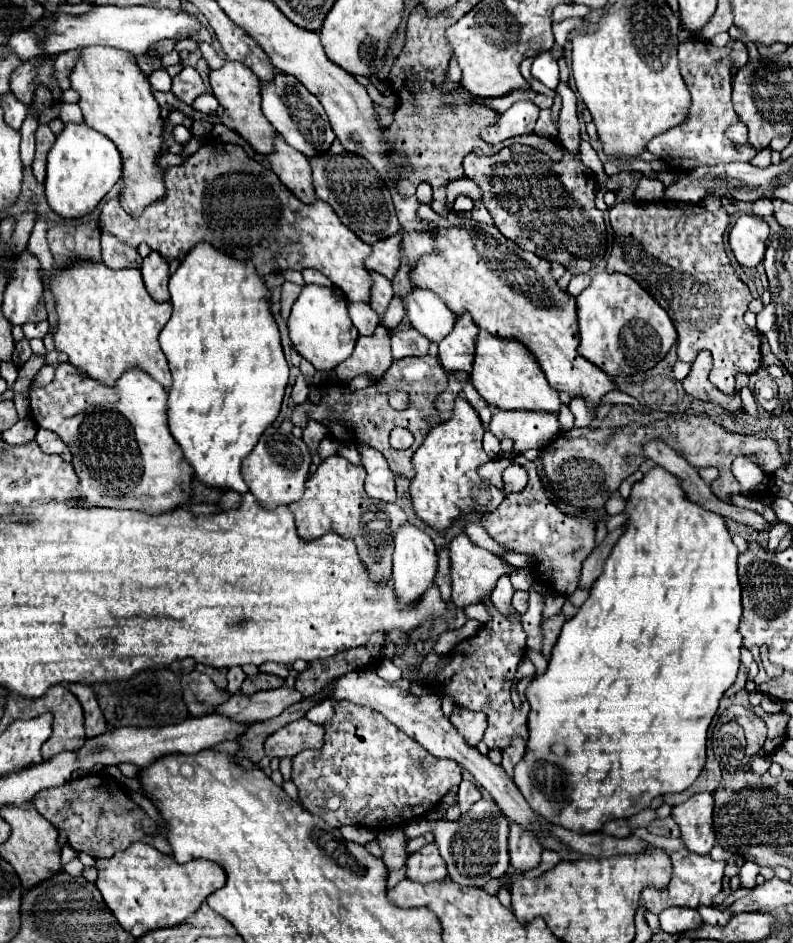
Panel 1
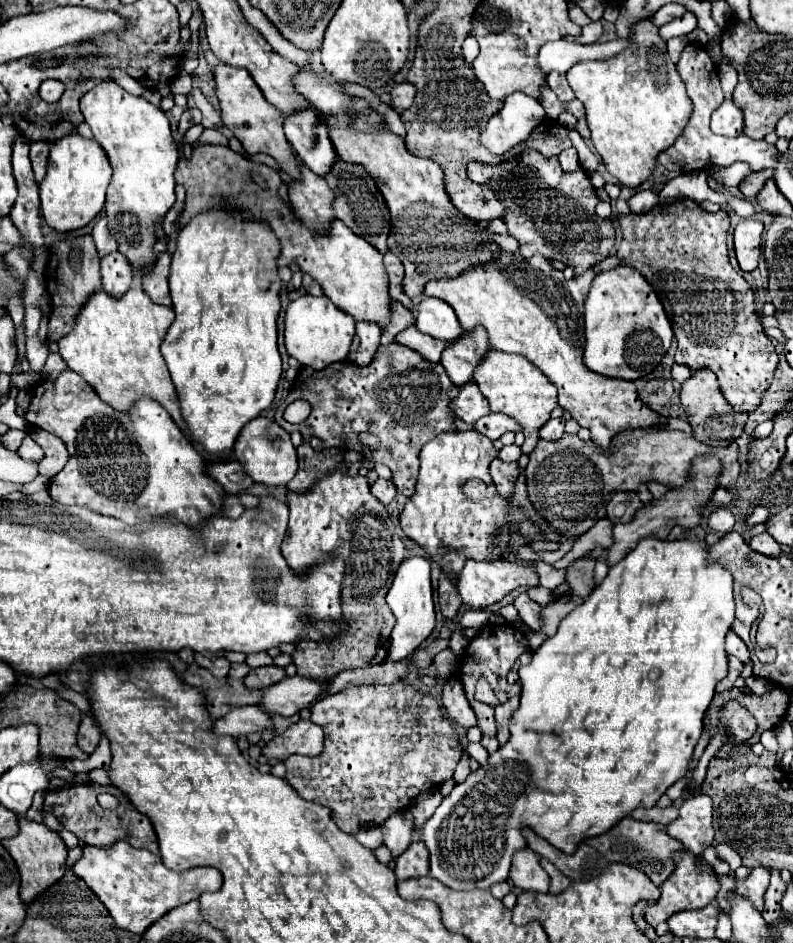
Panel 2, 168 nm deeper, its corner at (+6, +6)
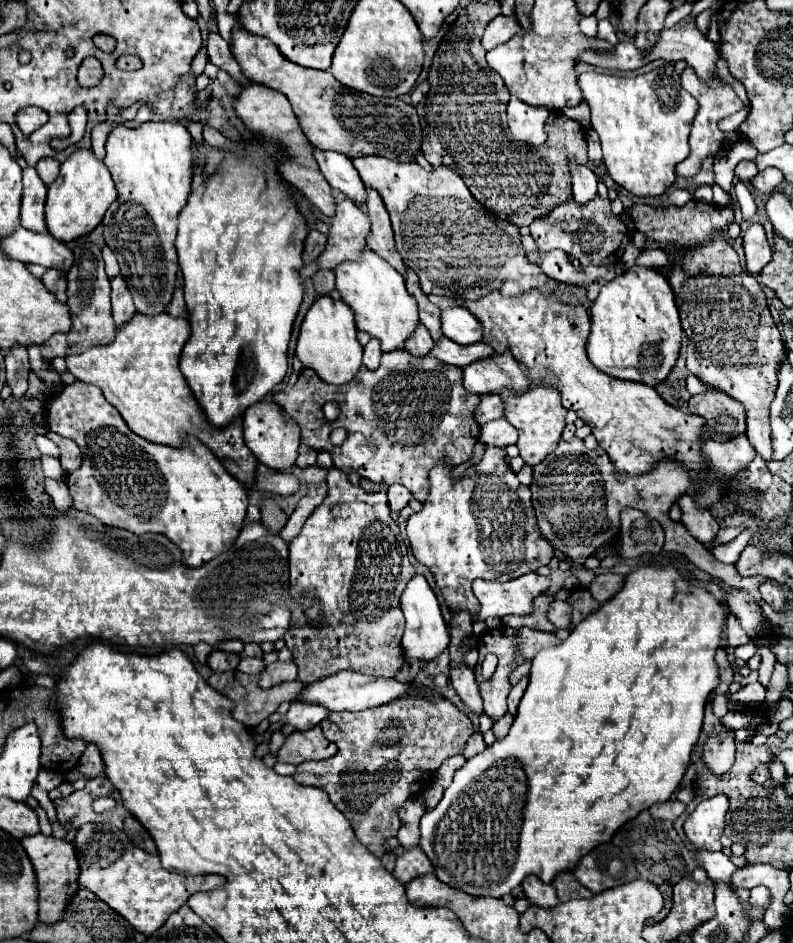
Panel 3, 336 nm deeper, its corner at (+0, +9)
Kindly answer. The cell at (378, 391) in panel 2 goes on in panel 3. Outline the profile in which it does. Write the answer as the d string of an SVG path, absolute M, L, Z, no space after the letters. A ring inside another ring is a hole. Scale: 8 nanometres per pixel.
M406 350L382 354L378 370L370 372L362 366L354 380L344 386L330 386L320 380L314 370L304 368L298 382L276 392L274 400L288 416L300 422L302 444L318 452L330 452L336 468L356 472L374 484L402 484L420 502L424 502L430 492L430 470L440 460L452 466L468 462L480 436L480 426L474 420L474 408L480 396L464 388L460 368L442 364L434 356L416 358ZM326 402L340 406L334 422L324 418L322 406ZM336 428L348 432L342 446L330 442L330 434Z

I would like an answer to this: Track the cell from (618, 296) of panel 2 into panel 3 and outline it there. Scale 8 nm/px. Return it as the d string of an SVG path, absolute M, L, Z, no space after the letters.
M634 266L626 274L604 284L590 308L592 330L588 336L590 362L608 376L656 386L672 372L682 344L682 324L674 292L664 274Z

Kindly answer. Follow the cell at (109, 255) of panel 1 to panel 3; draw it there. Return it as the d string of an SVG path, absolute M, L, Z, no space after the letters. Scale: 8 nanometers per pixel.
M116 276L112 280L112 318L114 318L114 324L120 326L120 324L128 322L134 314L136 314L136 308L134 308L130 292L126 288L126 282L122 280L122 276Z

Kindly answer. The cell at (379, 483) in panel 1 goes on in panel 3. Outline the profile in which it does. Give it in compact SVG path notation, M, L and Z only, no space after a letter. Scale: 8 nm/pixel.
M392 484L386 490L386 494L388 494L388 504L390 504L392 512L400 512L404 506L408 506L408 502L412 498L412 494L404 486L400 486L400 484Z

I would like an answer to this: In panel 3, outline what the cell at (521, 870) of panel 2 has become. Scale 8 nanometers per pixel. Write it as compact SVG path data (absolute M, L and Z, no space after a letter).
M528 876L528 878L522 882L522 888L524 888L526 898L528 898L530 904L534 904L534 906L554 908L554 904L558 902L554 886L540 882L540 878L536 878L536 876Z

